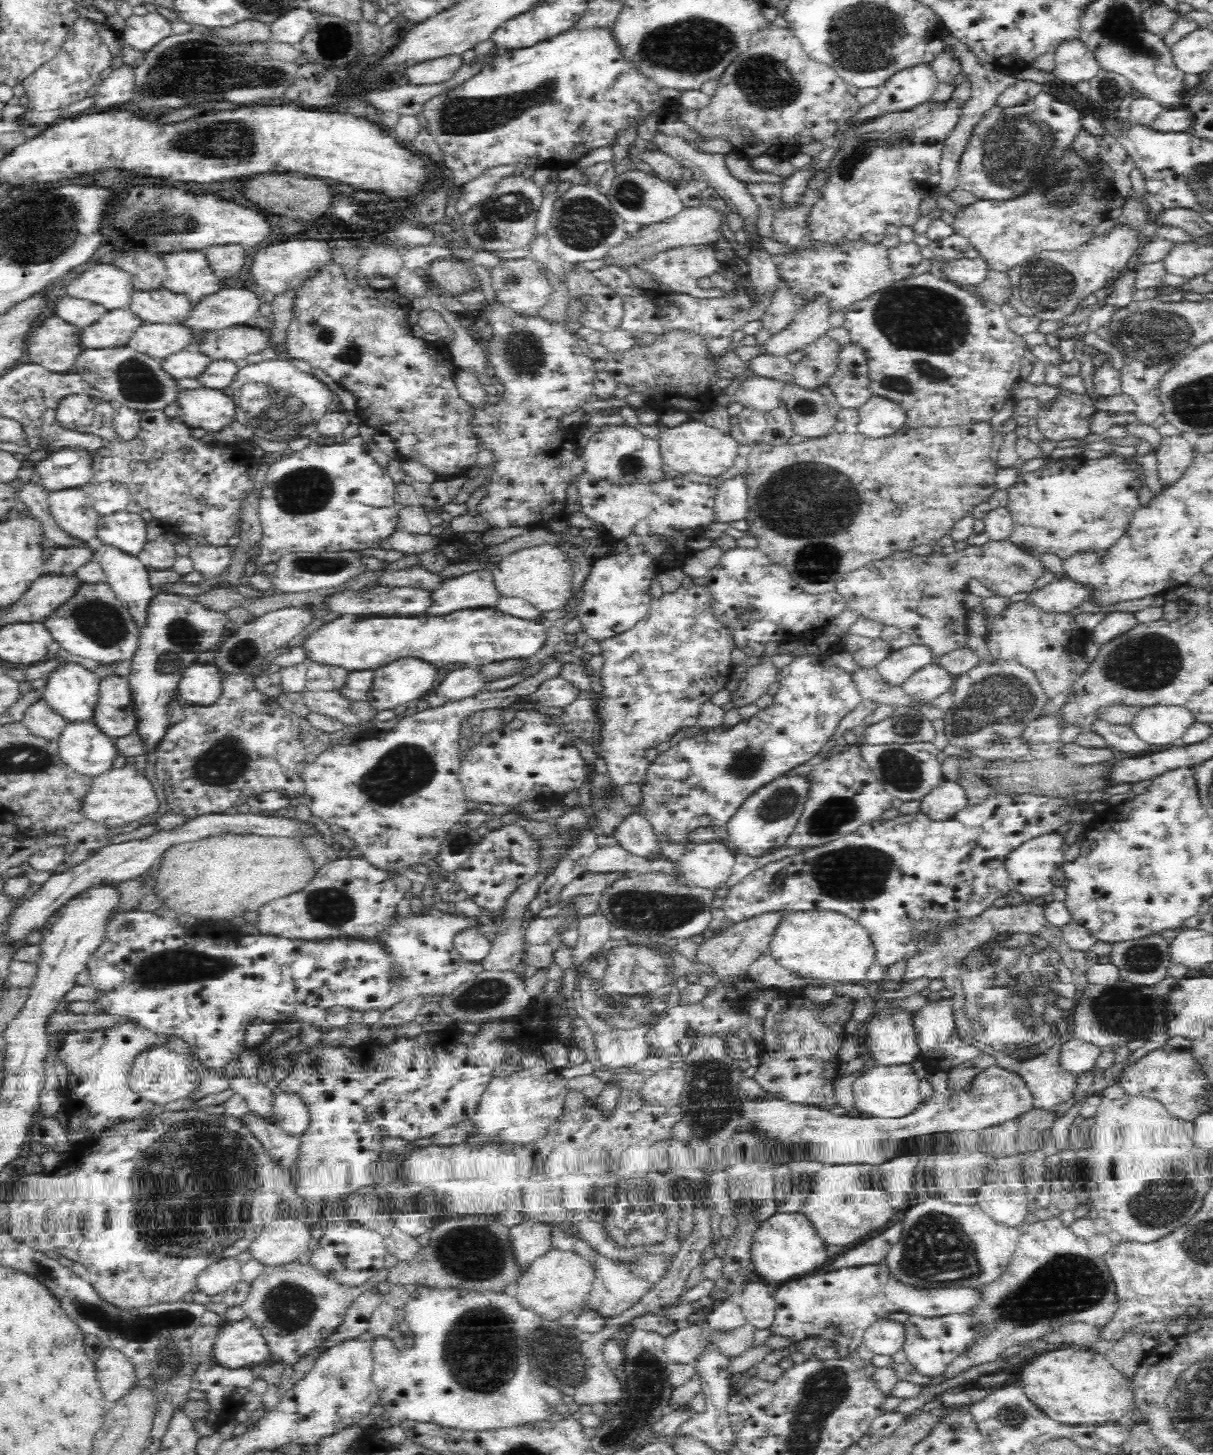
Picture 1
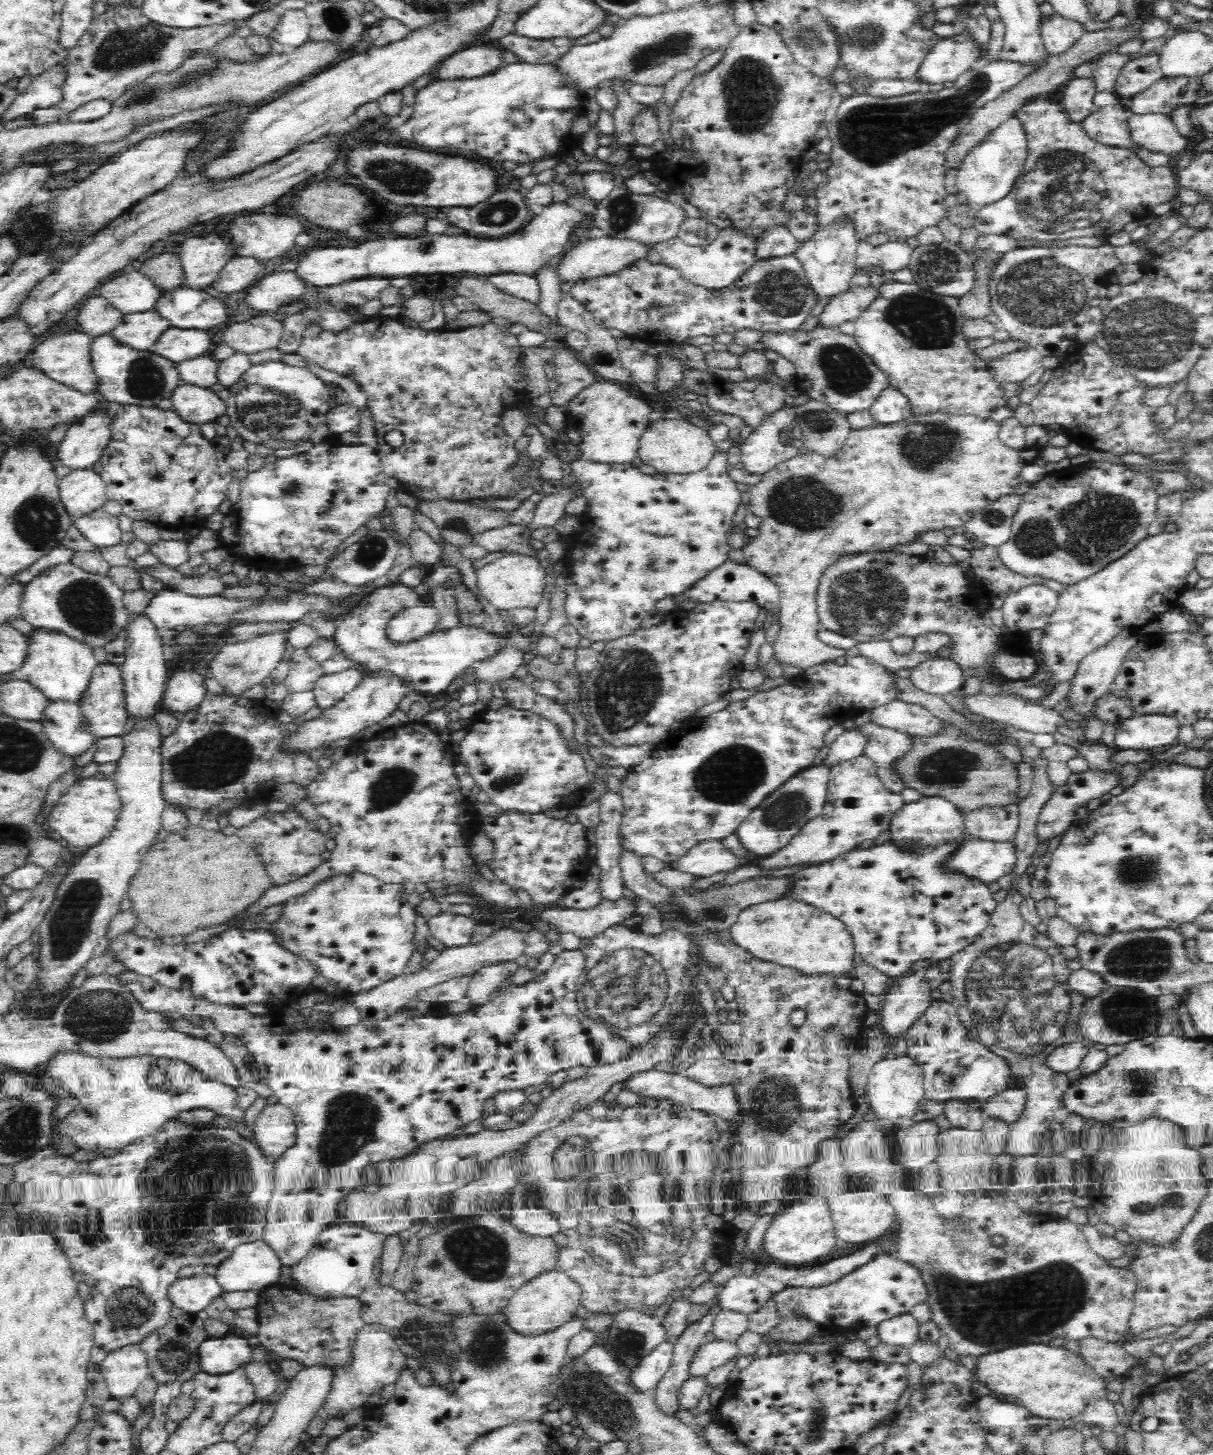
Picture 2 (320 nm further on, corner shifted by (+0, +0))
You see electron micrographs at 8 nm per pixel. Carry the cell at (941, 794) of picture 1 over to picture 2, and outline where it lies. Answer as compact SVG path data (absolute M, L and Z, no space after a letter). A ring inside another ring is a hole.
M922 796L918 802L905 804L904 808L898 810L892 817L888 829L890 841L894 841L896 845L910 847L911 844L916 848L922 848L950 842L965 831L965 824L963 812L952 802L940 796Z

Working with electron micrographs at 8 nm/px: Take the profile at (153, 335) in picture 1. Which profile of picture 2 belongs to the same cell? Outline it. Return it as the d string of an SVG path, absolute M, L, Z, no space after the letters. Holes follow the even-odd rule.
M170 327L157 340L150 350L175 363L211 354L208 352L212 348L210 333L204 330L181 330Z

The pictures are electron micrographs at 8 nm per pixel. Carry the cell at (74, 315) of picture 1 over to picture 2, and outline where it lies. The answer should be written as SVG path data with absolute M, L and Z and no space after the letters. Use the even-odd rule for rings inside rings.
M92 293L87 296L84 304L78 310L76 322L80 330L90 336L102 336L108 334L108 330L114 330L124 318L119 310L116 310L103 296Z

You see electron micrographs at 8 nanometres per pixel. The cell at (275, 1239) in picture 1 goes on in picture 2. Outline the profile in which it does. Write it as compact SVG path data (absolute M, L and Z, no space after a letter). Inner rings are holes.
M262 1238L239 1244L228 1258L217 1266L215 1278L226 1292L249 1290L260 1292L262 1289L278 1283L282 1267L282 1259Z

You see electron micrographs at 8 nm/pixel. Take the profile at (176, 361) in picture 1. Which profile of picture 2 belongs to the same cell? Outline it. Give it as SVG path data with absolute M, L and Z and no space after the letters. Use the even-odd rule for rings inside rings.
M206 354L177 363L176 368L182 384L210 389L218 383L216 362L218 361L212 355Z

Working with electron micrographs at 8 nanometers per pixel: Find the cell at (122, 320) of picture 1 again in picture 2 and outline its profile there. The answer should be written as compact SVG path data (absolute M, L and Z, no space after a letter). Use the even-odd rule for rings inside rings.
M153 309L146 312L124 315L122 322L110 330L110 338L129 346L134 350L150 350L164 330L168 330L168 321L162 320Z

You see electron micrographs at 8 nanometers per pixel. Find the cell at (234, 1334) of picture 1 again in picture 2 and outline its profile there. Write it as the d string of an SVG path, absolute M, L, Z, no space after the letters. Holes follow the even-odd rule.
M224 1335L210 1338L200 1344L197 1354L200 1370L213 1375L234 1372L240 1366L252 1362L252 1347L242 1336Z

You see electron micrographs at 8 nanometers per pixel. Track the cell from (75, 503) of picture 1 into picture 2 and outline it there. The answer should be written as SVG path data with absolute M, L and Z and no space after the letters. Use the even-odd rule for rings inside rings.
M92 469L70 473L58 485L65 511L74 520L94 512L107 501L105 482Z

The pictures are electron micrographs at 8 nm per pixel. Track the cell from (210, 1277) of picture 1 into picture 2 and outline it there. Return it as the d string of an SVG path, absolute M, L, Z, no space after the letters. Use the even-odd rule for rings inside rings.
M198 1271L192 1278L182 1278L171 1285L168 1297L175 1307L186 1313L197 1313L224 1292L215 1276Z

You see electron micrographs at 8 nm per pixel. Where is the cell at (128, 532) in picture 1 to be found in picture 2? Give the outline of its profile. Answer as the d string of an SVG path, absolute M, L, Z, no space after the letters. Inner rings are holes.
M103 507L74 520L73 524L98 548L110 548L122 542L122 530L120 530L118 517L108 514Z

